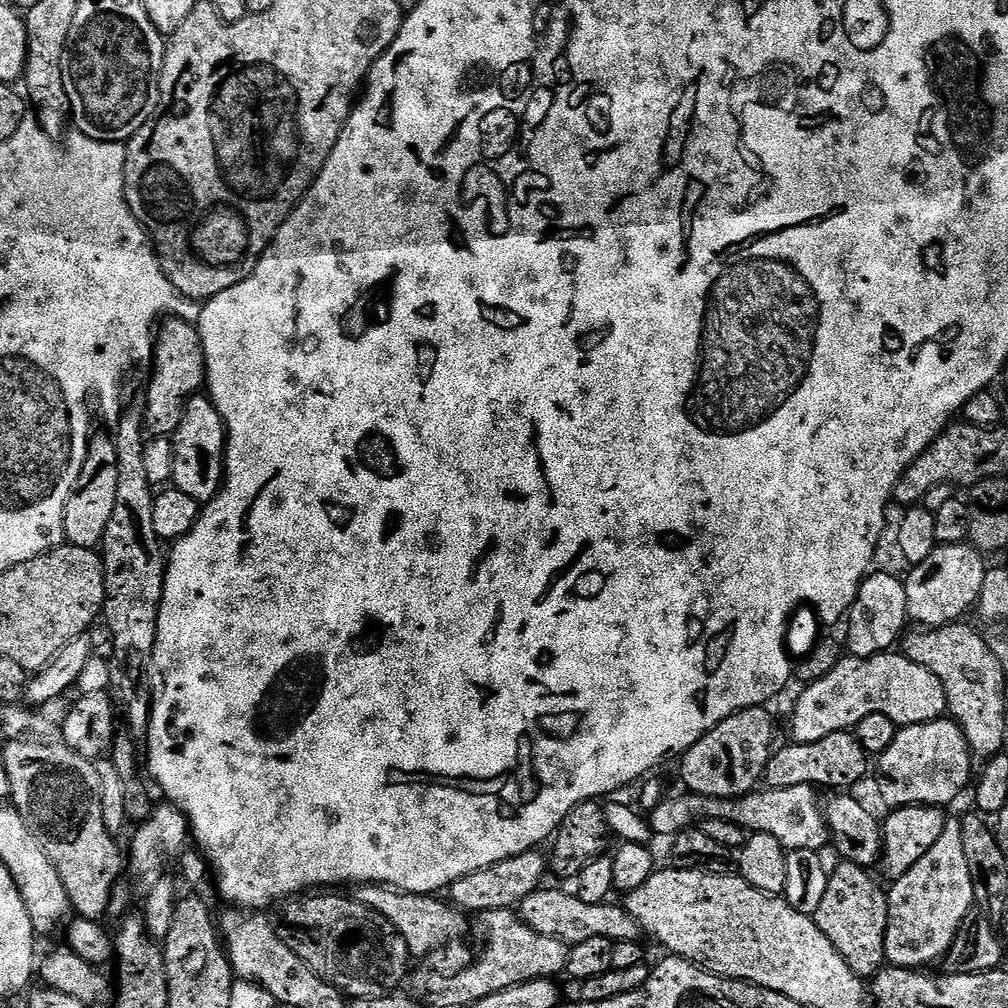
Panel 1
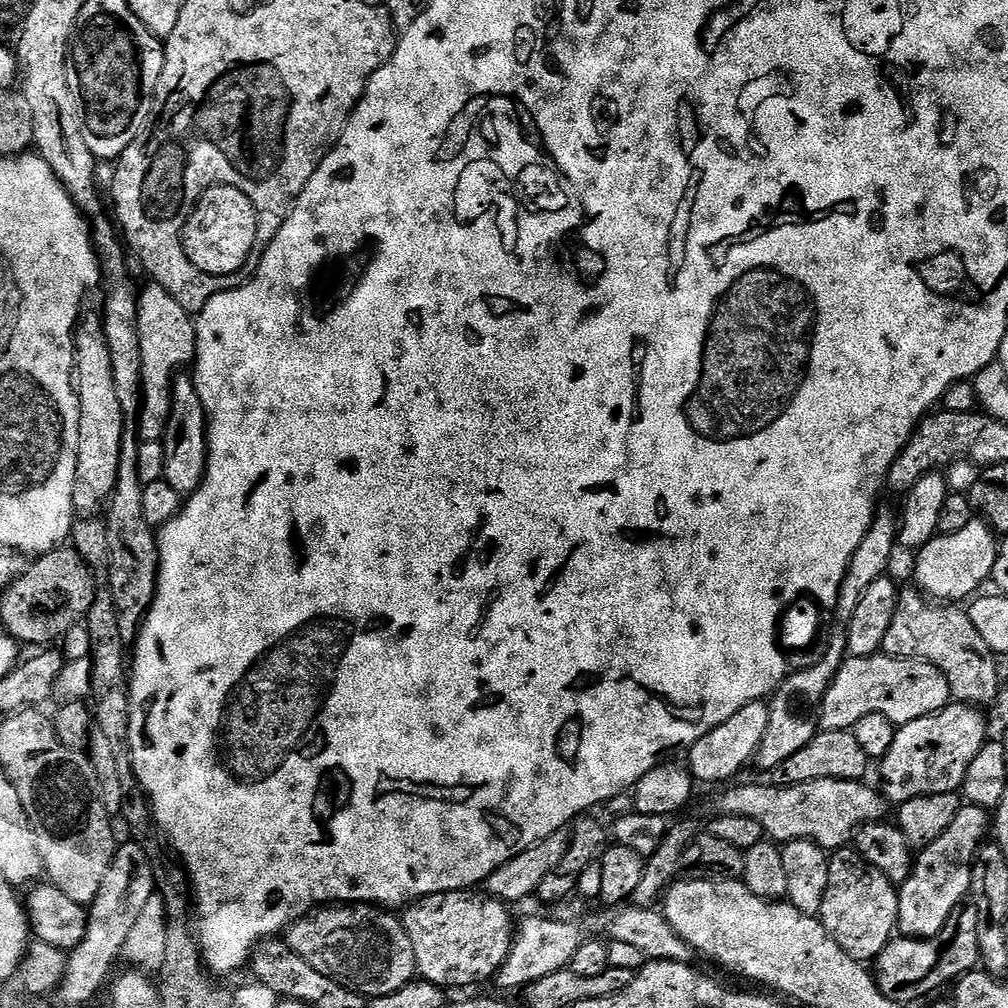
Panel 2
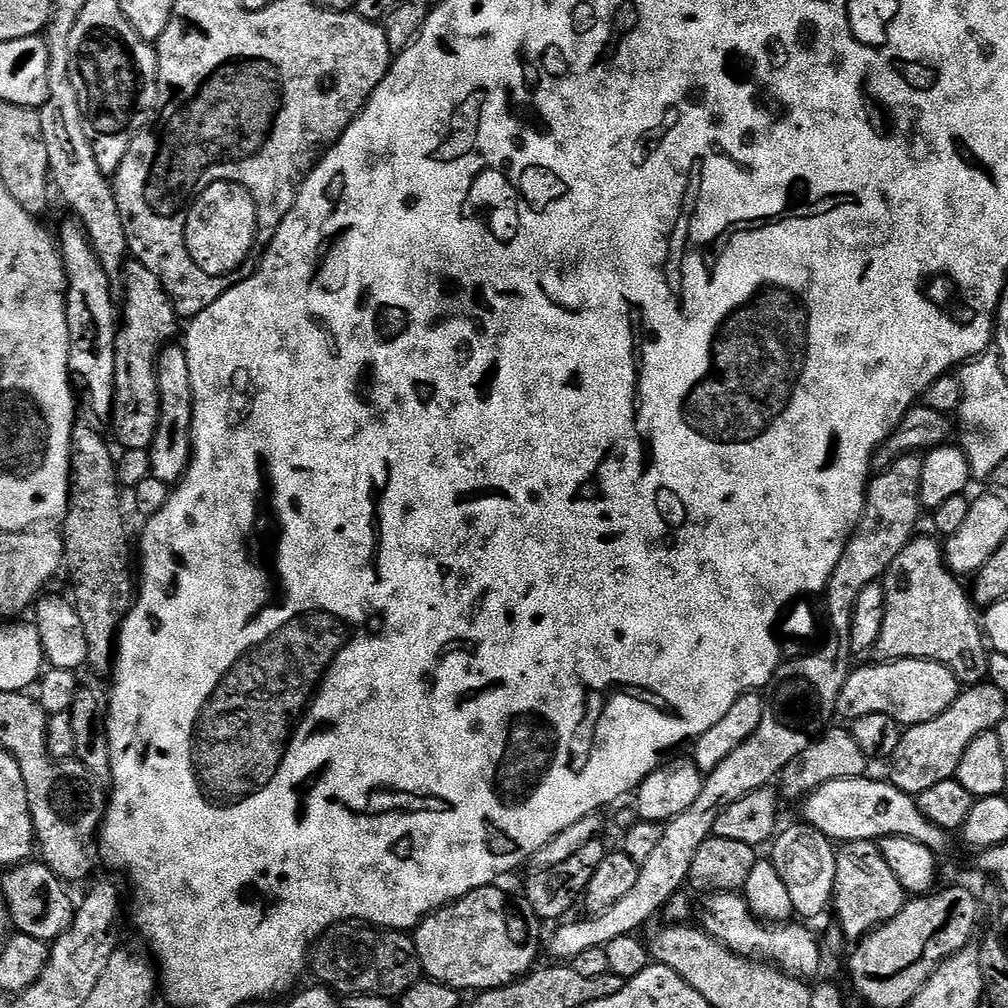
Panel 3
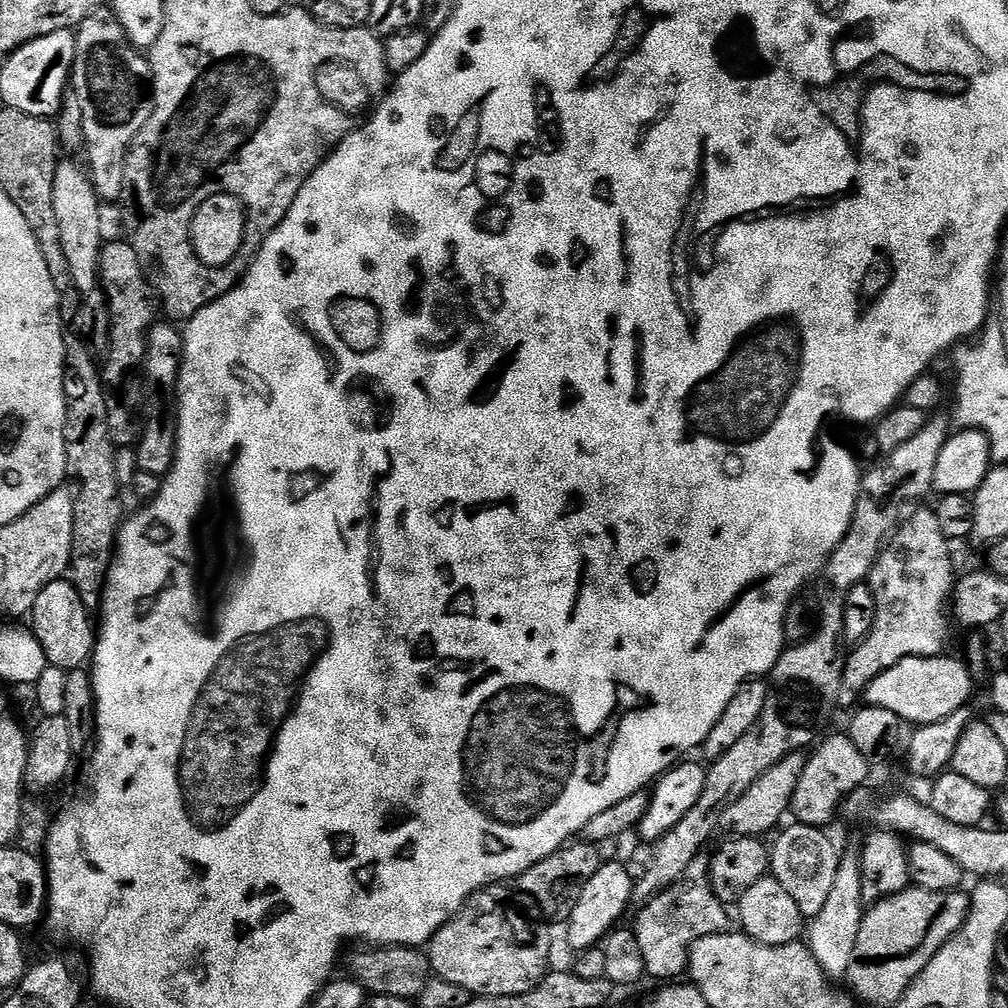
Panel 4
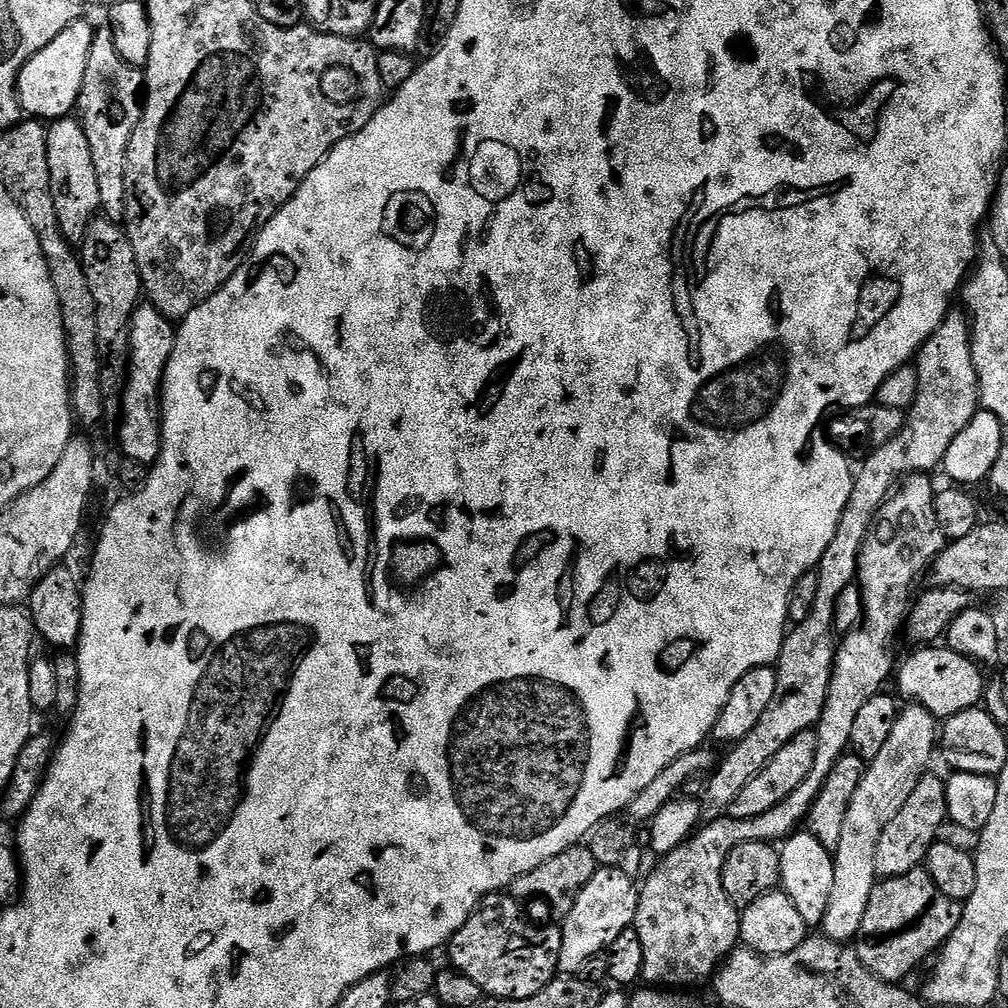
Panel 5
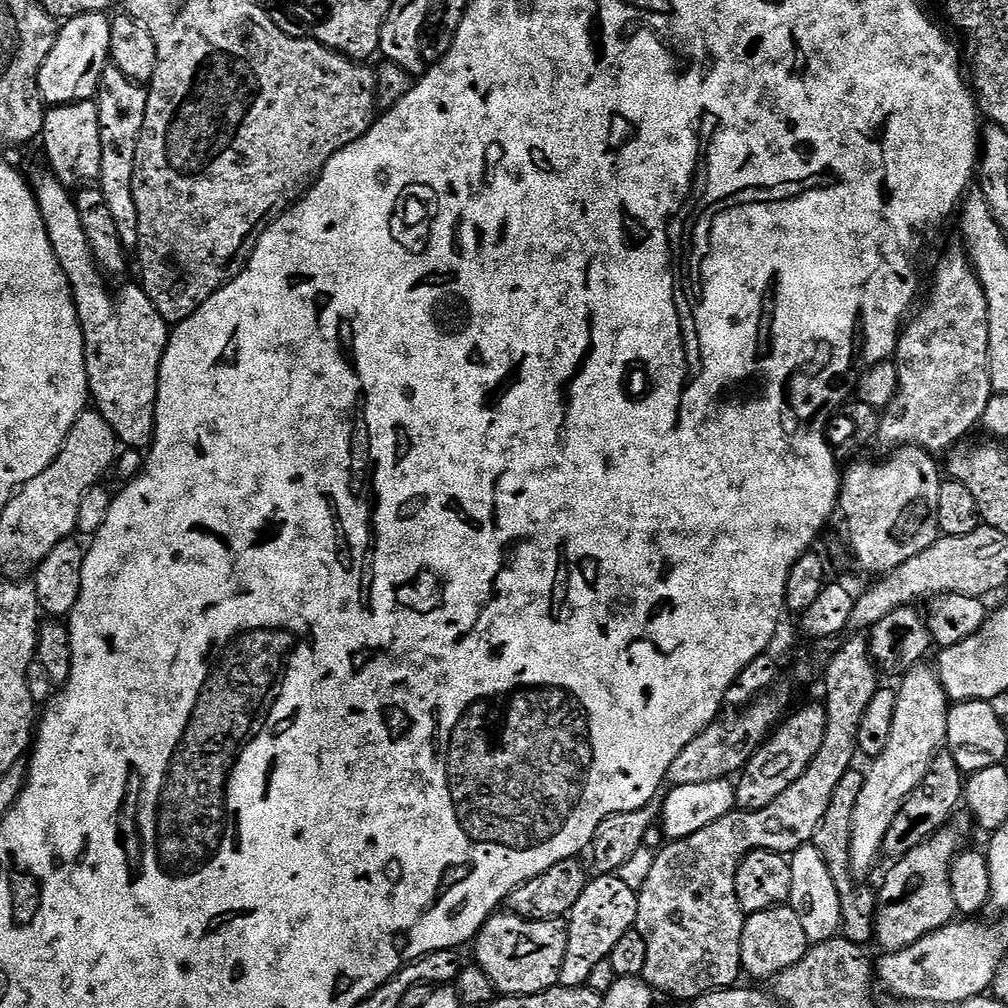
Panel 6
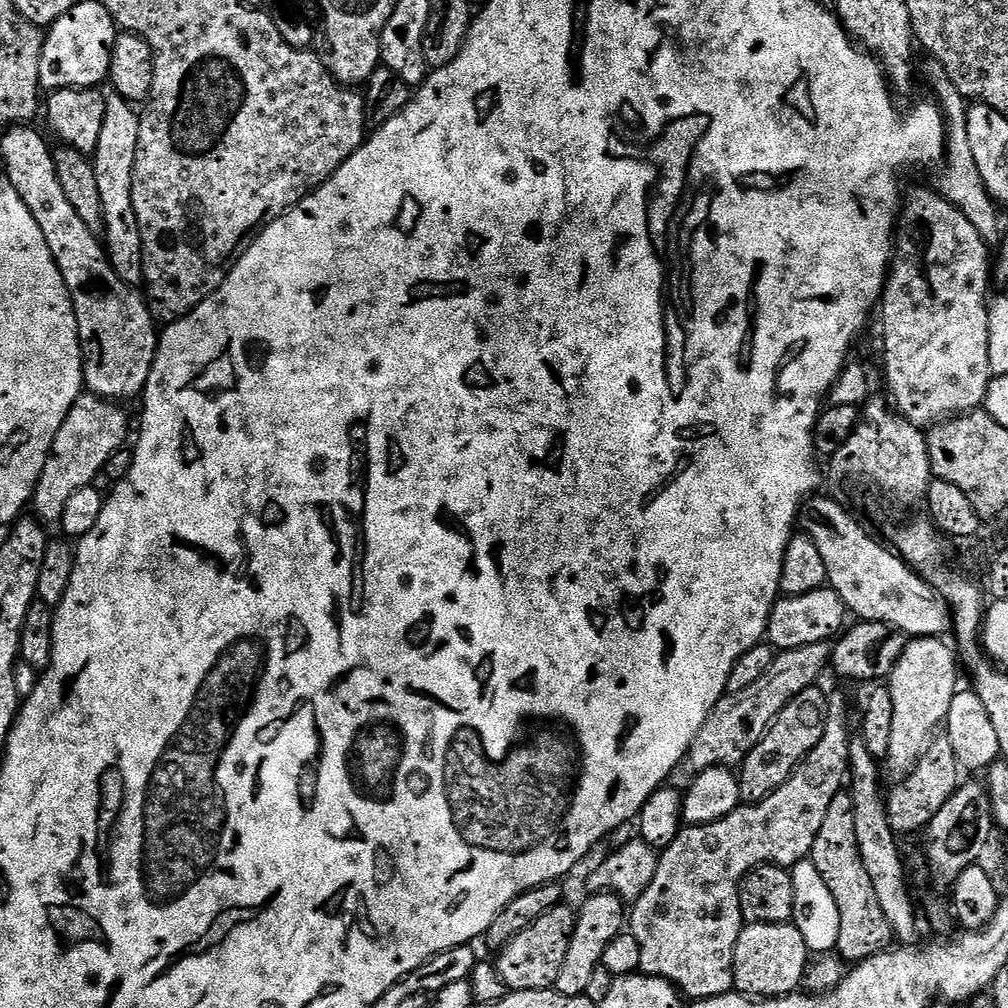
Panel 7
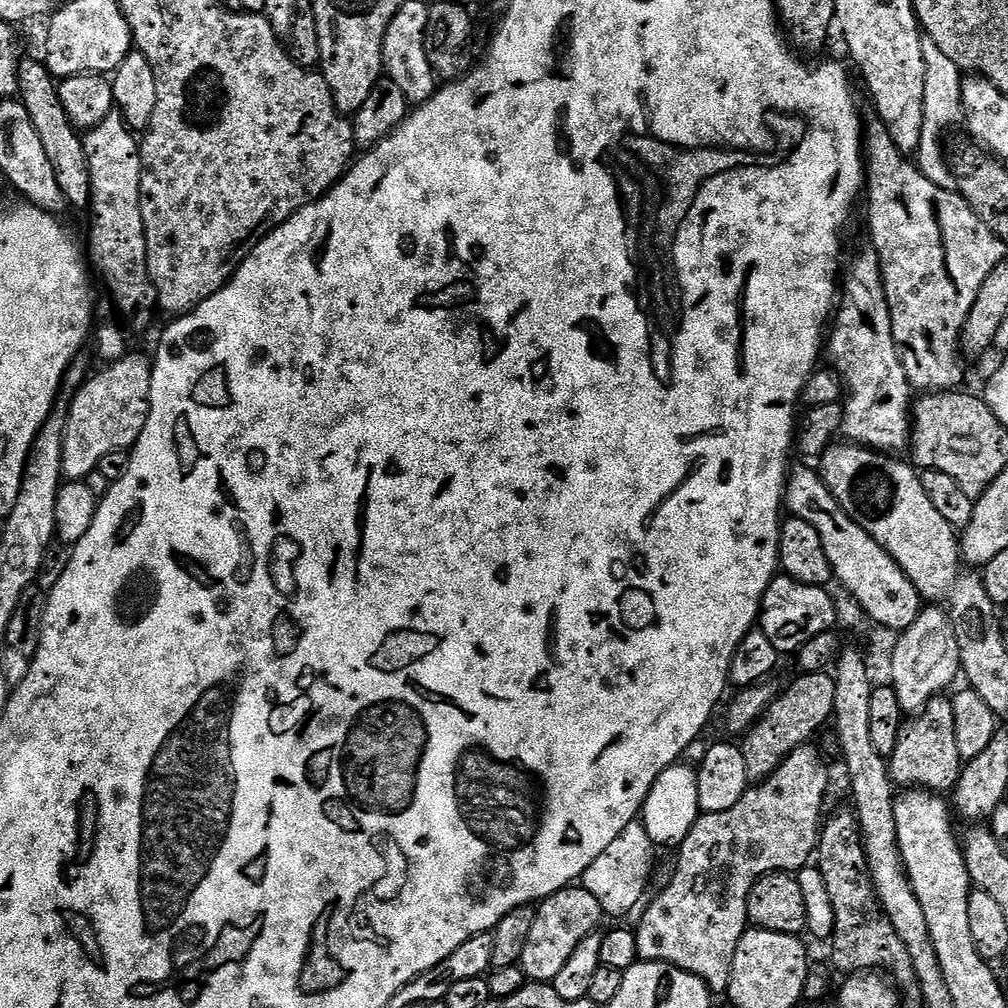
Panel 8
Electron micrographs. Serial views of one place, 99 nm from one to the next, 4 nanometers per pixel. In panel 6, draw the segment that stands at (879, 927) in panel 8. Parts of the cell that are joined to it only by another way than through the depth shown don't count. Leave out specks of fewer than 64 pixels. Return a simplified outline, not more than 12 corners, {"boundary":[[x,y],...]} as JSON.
{"boundary":[[847,772],[814,841],[842,910],[843,939],[871,945],[877,893],[855,884],[854,806],[865,773]]}

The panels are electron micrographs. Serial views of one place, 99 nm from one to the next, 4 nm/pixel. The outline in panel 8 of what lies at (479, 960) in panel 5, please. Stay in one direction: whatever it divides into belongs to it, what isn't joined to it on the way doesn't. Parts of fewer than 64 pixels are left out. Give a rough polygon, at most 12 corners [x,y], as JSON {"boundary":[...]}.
{"boundary":[[581,886],[539,901],[518,965],[551,982],[605,916]]}

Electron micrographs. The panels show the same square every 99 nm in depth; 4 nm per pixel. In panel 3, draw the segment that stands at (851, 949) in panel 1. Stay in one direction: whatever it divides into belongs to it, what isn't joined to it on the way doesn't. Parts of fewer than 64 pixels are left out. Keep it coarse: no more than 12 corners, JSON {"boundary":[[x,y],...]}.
{"boundary":[[879,843],[836,848],[831,911],[859,942],[906,903]]}

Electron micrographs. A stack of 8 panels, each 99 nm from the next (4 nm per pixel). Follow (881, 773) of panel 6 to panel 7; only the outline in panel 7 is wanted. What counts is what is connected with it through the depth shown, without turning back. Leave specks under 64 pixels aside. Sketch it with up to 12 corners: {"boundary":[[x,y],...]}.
{"boundary":[[912,638],[887,677],[886,772],[920,761],[956,697],[955,651]]}

